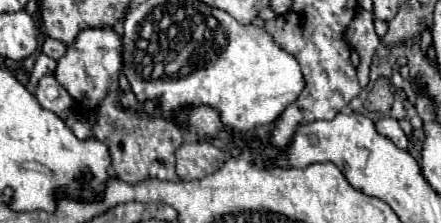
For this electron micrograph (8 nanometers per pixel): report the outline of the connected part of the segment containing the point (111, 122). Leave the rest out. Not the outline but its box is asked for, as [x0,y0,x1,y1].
[93,92,183,184]

